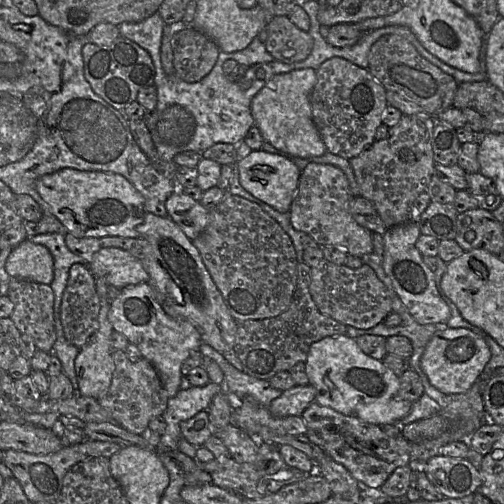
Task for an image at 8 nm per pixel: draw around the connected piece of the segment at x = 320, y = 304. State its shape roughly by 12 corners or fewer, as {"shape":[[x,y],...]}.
{"shape":[[323,259],[311,269],[319,311],[373,328],[392,312],[389,290],[367,264]]}

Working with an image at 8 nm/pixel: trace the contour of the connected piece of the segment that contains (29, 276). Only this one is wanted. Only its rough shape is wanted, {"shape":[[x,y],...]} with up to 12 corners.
{"shape":[[25,240],[5,264],[12,278],[50,285],[47,247]]}

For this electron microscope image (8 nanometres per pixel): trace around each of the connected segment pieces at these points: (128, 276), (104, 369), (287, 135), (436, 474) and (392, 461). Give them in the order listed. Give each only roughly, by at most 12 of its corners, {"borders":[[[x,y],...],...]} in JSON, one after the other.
{"borders":[[[101,248],[89,266],[120,290],[149,282],[141,261]],[[100,300],[98,328],[75,359],[78,394],[108,391],[115,364],[109,305]],[[316,70],[274,75],[251,102],[264,141],[328,152],[312,117]],[[435,456],[422,465],[445,498],[479,492],[467,459]],[[311,403],[305,436],[359,482],[381,488],[411,462],[398,424]]]}

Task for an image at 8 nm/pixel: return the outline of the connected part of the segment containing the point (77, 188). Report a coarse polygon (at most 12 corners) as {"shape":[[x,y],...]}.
{"shape":[[120,174],[38,178],[76,237],[141,238],[145,198]]}

